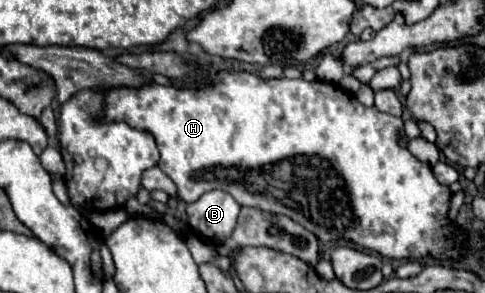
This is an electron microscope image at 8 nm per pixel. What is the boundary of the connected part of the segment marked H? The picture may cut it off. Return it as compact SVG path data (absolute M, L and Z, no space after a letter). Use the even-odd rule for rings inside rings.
M221 72L211 88L173 88L159 84L149 84L139 90L111 88L105 92L105 120L123 120L155 136L161 152L159 168L173 178L177 196L183 202L195 202L203 192L219 188L229 192L241 206L289 216L293 222L311 230L321 242L345 238L395 260L425 254L457 258L461 254L457 244L461 234L457 234L447 218L451 192L437 182L429 164L419 162L399 144L403 120L375 106L363 106L337 84L321 80L307 82L301 78L273 78L265 82L249 72ZM277 166L279 184L275 178L273 198L273 168Z

